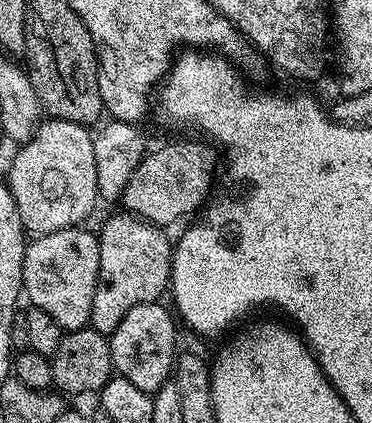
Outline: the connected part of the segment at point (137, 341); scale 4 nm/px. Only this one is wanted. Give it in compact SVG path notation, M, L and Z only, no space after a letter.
M157 301L134 305L134 309L130 309L126 317L122 317L118 329L114 329L114 333L108 339L115 374L130 381L130 385L136 385L138 389L149 393L155 393L163 383L169 382L178 354L178 323L173 312L167 306L164 308L162 304L163 302Z

